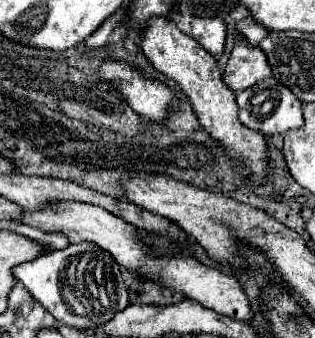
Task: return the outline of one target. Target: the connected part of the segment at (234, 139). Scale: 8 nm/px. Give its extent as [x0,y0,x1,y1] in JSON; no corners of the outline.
[139,17,267,183]

